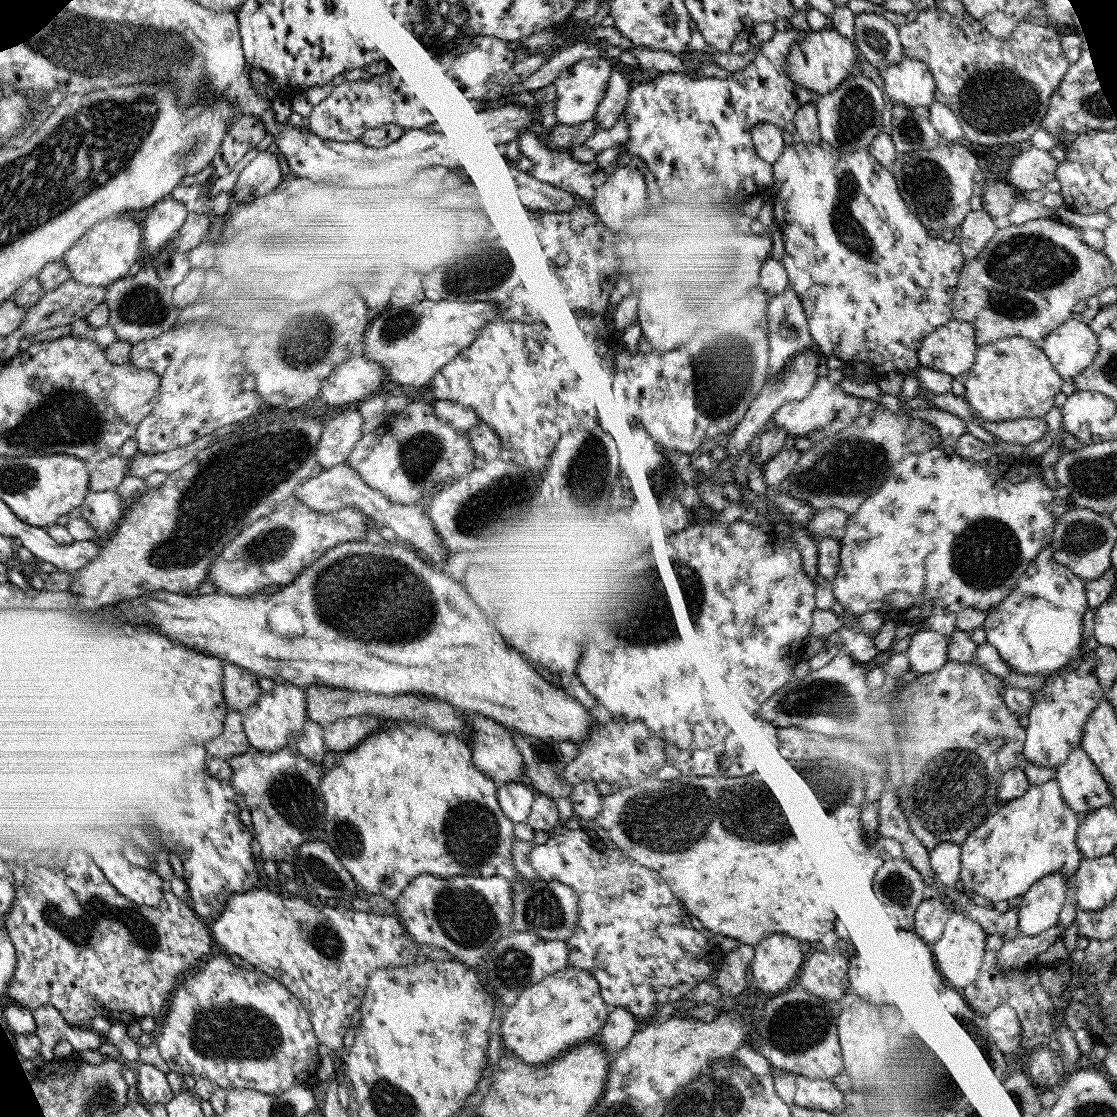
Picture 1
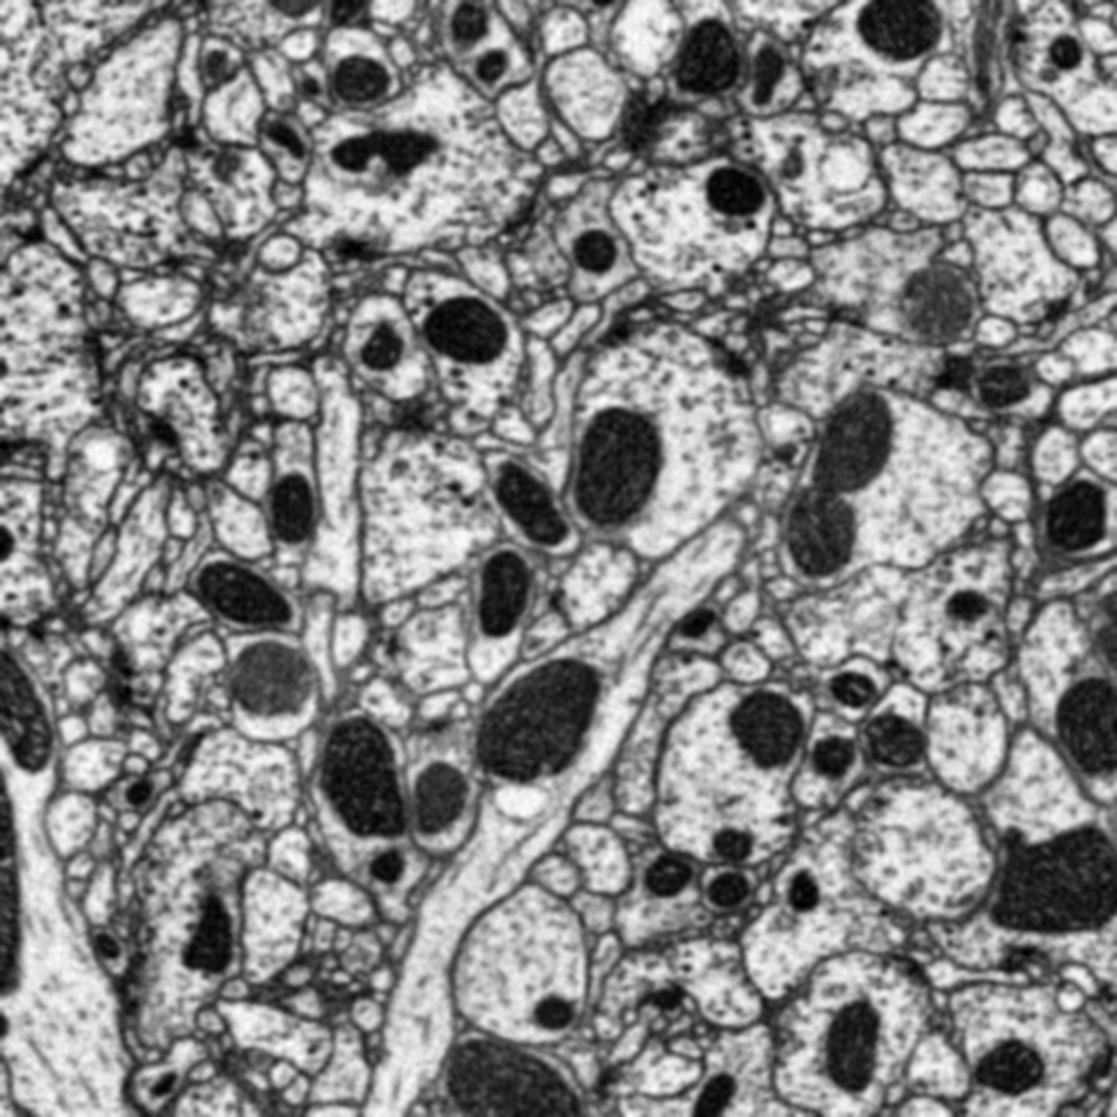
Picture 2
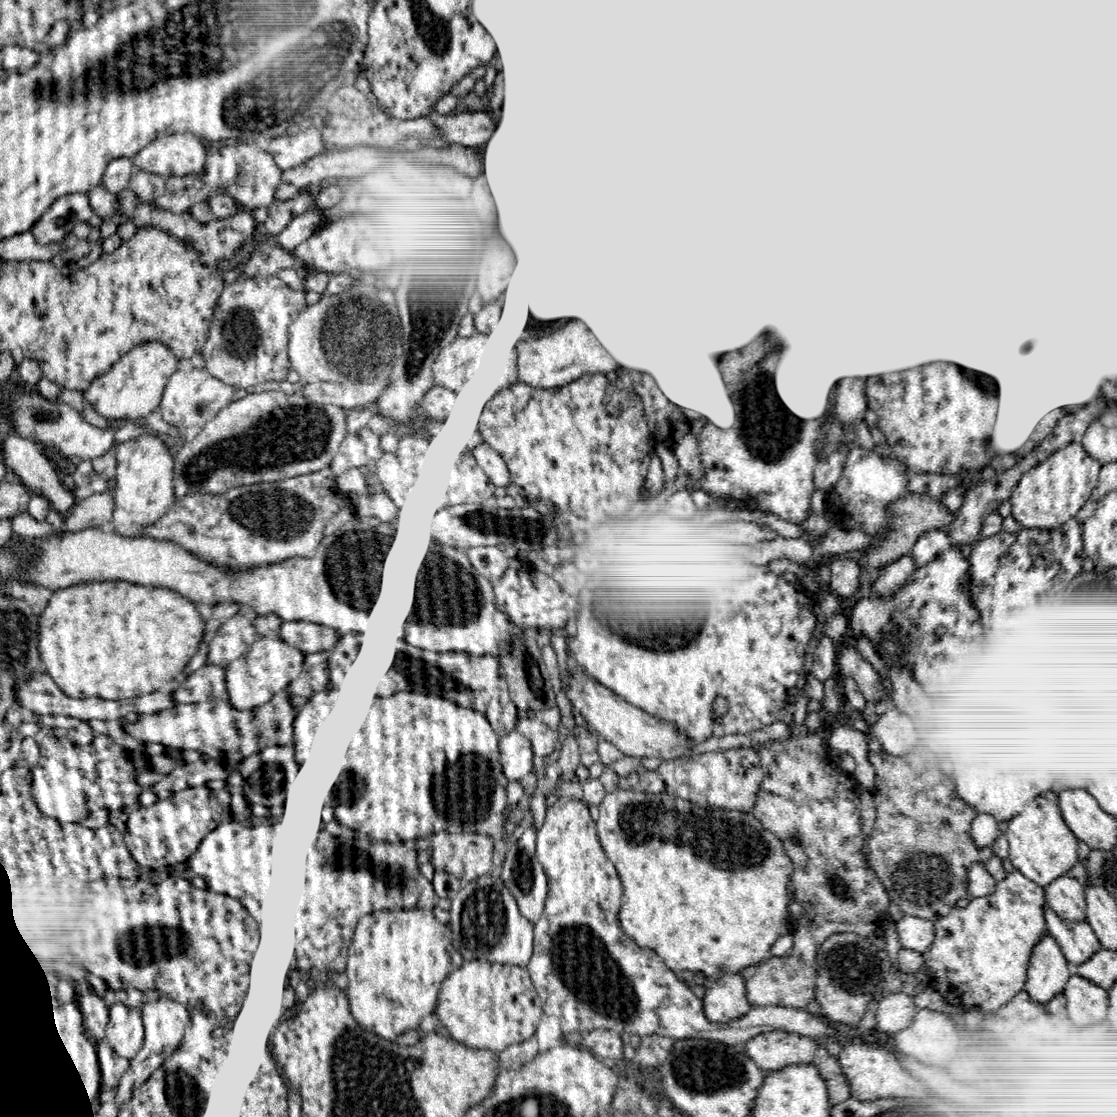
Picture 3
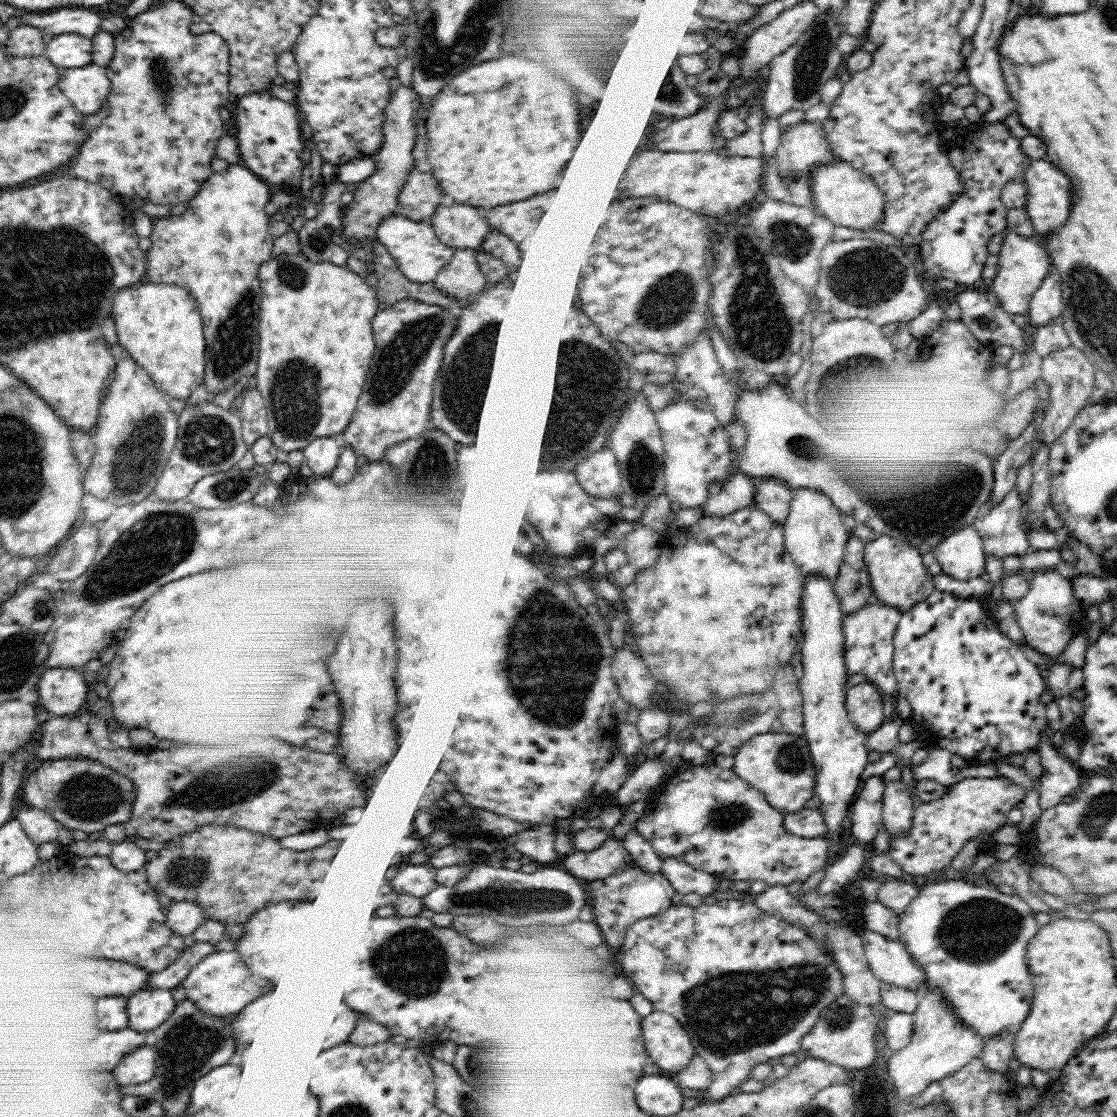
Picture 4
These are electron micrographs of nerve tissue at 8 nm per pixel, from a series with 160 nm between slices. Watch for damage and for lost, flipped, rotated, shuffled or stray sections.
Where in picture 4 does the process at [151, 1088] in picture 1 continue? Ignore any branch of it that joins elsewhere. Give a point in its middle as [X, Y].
[86, 23]

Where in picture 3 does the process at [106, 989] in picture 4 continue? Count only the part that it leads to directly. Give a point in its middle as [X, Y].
[1048, 971]

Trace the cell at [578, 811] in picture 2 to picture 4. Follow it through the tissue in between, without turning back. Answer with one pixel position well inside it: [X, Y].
[459, 279]

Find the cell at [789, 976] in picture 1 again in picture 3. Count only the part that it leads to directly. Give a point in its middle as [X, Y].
[726, 1000]

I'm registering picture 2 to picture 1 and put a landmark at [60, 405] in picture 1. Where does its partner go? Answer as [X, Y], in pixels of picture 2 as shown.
[201, 881]

